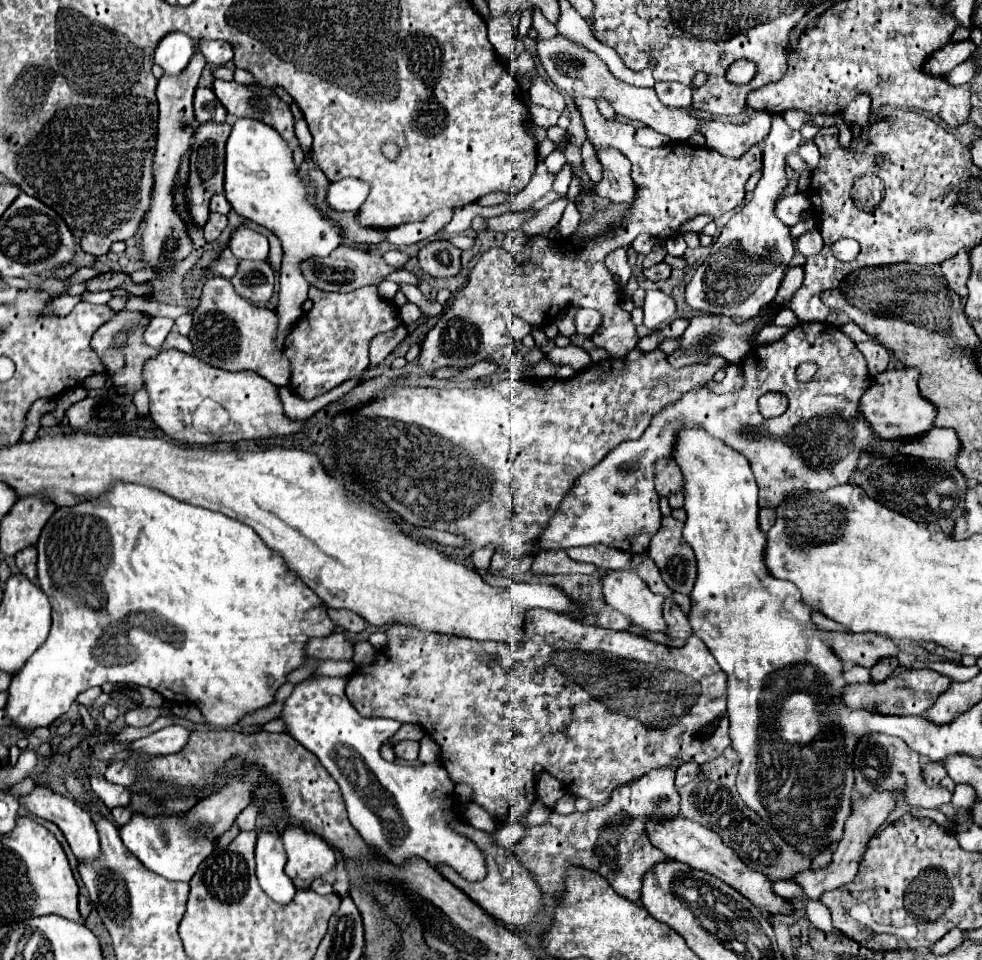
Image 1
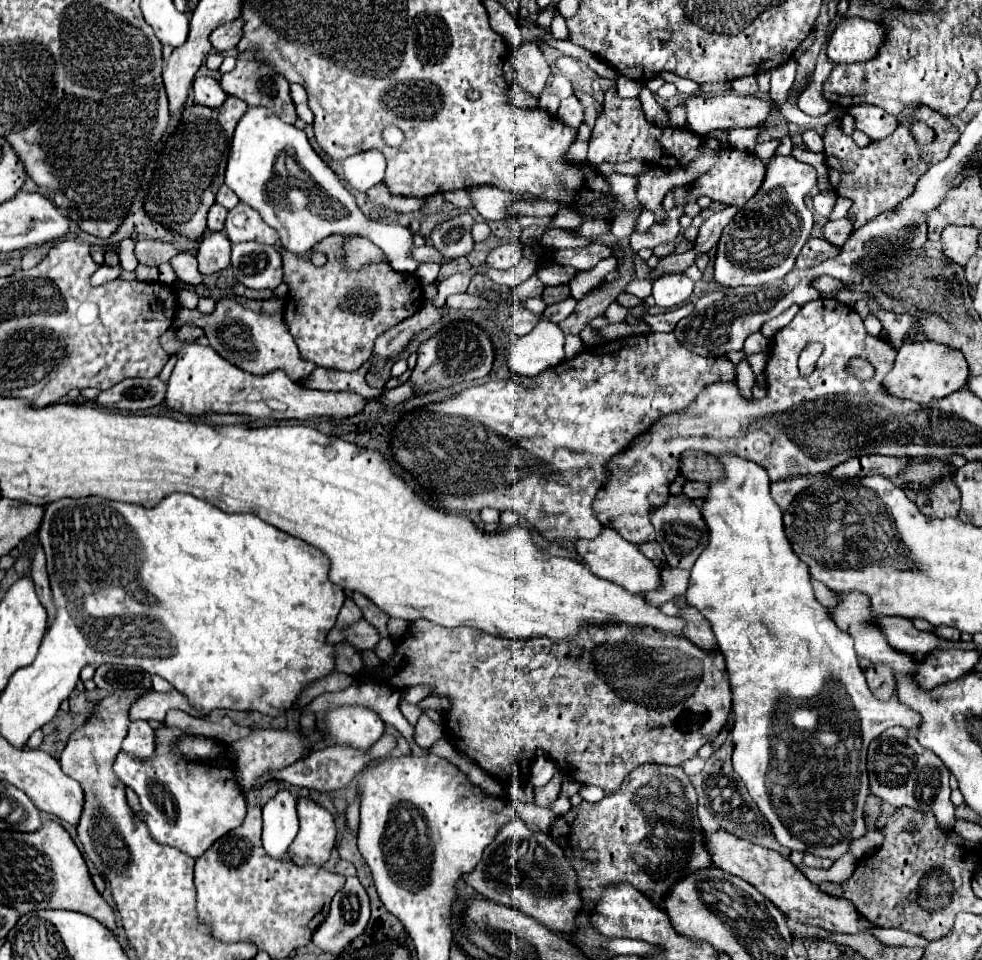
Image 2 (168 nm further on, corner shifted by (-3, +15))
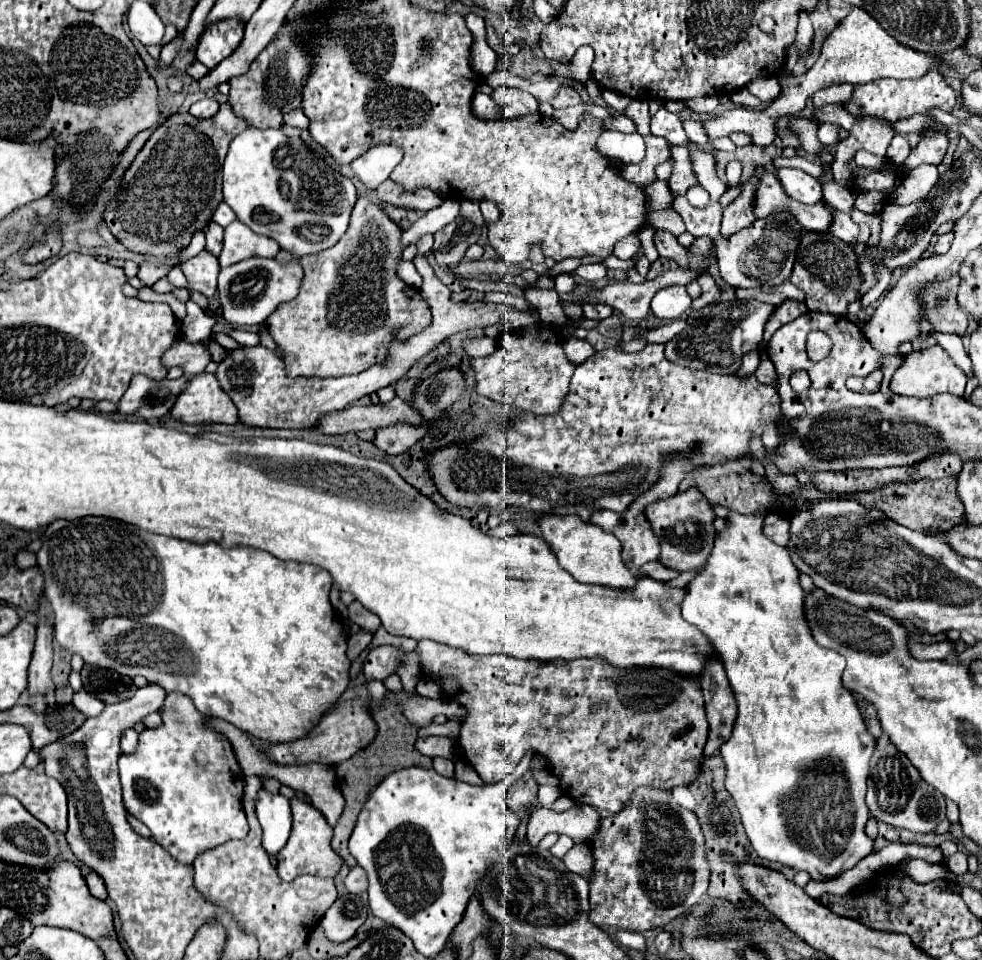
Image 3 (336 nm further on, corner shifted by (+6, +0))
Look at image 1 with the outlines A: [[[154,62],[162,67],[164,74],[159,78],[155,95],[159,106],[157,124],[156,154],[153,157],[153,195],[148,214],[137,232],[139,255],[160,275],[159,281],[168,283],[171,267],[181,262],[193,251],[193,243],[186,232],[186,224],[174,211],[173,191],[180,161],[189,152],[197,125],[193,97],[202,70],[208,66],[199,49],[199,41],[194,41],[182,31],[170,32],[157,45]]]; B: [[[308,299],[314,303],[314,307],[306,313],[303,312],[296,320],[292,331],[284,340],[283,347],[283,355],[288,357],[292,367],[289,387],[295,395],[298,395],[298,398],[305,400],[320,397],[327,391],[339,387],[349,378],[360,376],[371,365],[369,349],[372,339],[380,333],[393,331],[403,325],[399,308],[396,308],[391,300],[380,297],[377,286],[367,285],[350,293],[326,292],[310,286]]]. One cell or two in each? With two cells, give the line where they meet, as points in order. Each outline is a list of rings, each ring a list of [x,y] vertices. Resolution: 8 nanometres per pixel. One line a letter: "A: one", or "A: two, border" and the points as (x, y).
A: two, border (195, 41), (190, 60), (180, 72), (178, 74), (164, 74)
B: one

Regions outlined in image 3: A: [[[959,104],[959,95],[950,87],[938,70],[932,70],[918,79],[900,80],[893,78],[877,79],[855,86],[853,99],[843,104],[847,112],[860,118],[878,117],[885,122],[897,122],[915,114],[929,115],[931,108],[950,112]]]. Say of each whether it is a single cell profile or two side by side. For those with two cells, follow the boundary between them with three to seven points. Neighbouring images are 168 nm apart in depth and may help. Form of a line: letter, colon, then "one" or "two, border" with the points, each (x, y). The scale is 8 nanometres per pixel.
A: one

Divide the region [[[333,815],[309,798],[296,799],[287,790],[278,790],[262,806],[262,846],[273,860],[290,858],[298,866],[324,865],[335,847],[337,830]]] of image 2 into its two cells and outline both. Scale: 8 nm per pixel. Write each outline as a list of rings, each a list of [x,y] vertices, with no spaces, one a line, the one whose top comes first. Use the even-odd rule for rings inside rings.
[[[278,790],[262,806],[262,846],[273,860],[286,861],[288,848],[297,837],[297,799],[287,790]]]
[[[309,798],[297,799],[297,837],[288,848],[288,858],[298,866],[324,865],[335,847],[337,830],[333,815]]]

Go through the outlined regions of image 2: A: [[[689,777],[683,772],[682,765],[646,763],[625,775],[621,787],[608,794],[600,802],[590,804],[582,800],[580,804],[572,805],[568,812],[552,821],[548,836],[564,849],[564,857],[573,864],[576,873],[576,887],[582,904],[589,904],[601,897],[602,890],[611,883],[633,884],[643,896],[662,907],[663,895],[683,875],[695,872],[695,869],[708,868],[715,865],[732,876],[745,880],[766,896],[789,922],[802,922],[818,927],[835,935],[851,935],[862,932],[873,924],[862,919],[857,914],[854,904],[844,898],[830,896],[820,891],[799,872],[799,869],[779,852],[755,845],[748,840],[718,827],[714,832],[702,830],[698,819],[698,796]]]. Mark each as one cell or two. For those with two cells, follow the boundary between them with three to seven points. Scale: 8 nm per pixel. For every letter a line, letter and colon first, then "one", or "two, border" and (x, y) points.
A: two, border (702, 830), (703, 846), (712, 864)

